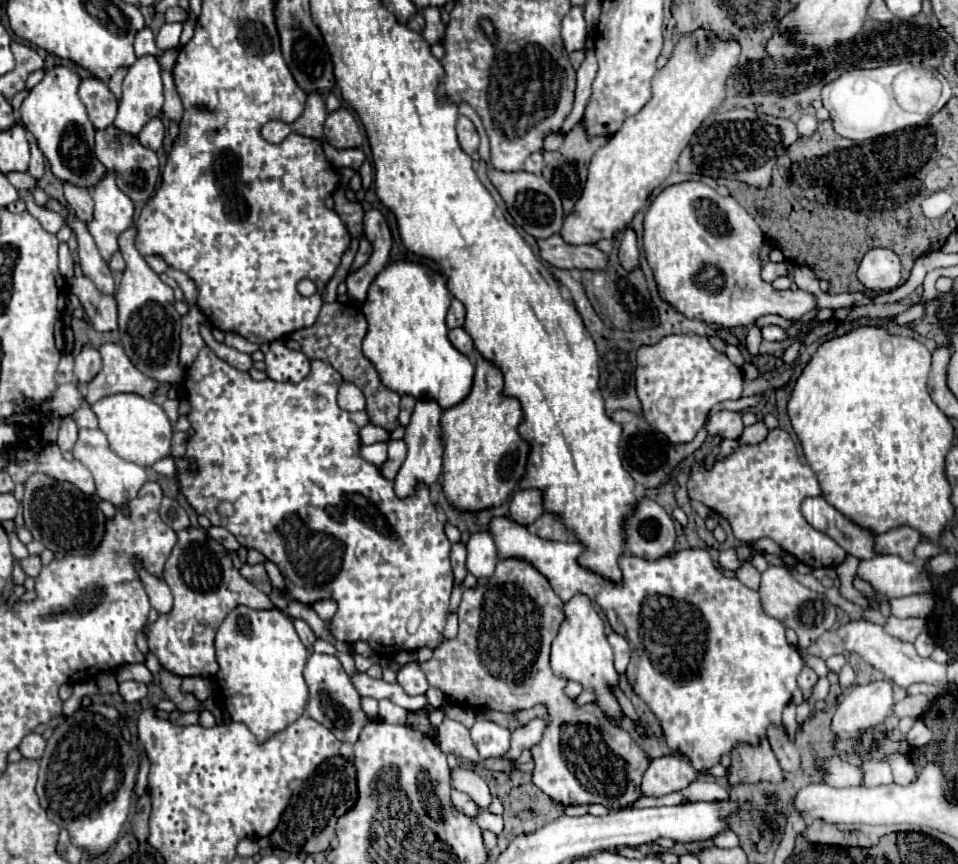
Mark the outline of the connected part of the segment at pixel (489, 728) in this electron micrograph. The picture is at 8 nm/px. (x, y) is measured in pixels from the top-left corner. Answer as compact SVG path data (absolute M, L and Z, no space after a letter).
M476 719L470 733L472 733L472 741L474 741L482 759L488 759L488 757L504 759L506 757L506 751L510 749L512 731L496 725L488 719Z

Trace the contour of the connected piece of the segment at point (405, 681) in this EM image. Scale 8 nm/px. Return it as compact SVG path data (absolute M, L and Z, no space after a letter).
M406 663L404 667L400 667L398 669L398 683L408 695L426 693L426 689L428 689L426 675L422 673L418 663Z

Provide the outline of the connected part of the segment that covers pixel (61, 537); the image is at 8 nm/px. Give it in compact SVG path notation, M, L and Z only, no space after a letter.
M34 473L24 483L24 521L32 535L38 531L40 541L46 549L60 555L90 555L96 551L98 543L106 533L106 517L98 507L100 499L96 495L84 495L72 483L62 483L50 475Z

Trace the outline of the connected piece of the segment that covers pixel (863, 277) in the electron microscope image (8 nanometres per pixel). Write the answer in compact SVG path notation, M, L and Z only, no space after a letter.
M872 249L864 255L858 267L858 281L874 291L892 291L900 285L900 261L890 249Z

